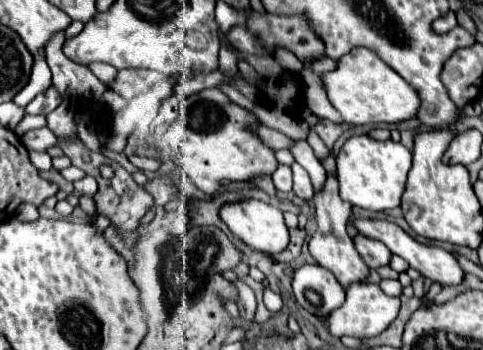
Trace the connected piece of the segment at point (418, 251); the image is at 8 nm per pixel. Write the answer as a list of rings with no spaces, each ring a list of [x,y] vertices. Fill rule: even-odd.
[[[352,218],[352,226],[358,230],[358,234],[378,240],[382,244],[386,244],[390,248],[392,254],[404,258],[414,270],[418,270],[424,278],[432,278],[434,282],[442,284],[442,286],[458,286],[464,280],[464,270],[460,268],[458,260],[454,254],[446,252],[444,248],[436,248],[436,246],[424,246],[420,242],[416,242],[414,238],[410,238],[400,226],[388,222],[388,220],[362,220],[362,218]]]

